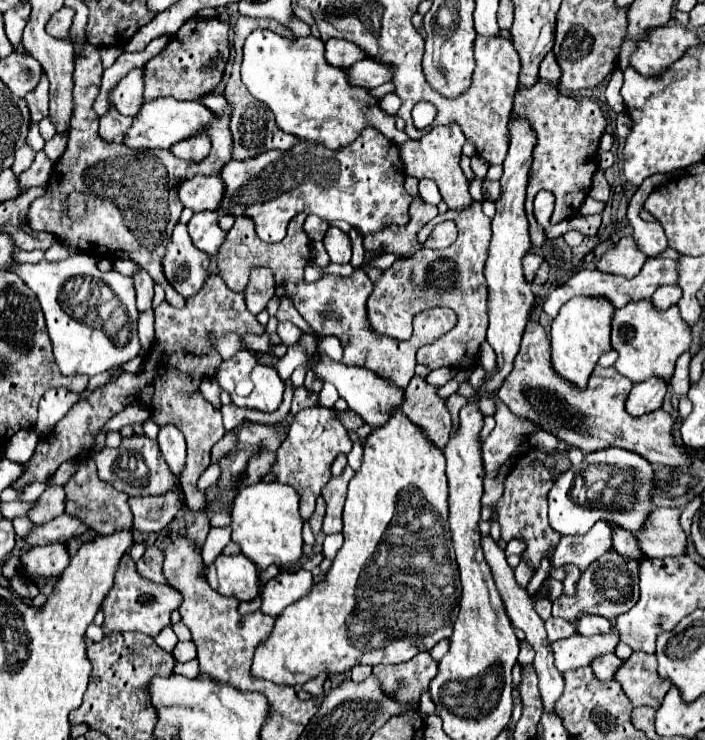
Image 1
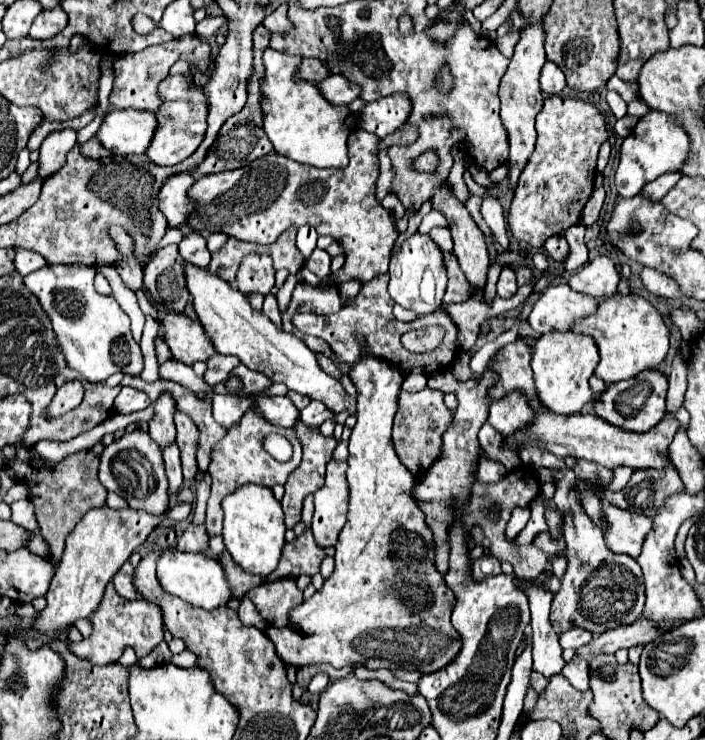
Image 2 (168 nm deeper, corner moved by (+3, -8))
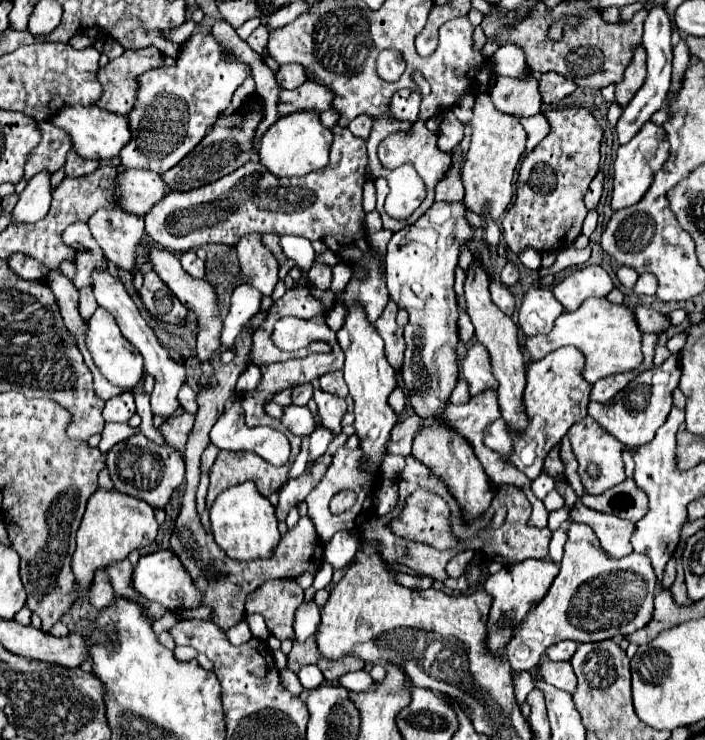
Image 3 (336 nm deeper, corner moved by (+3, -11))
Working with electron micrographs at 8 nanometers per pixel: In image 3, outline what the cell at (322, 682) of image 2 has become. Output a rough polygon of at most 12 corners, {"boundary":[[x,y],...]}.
{"boundary":[[313,665],[297,673],[305,689],[319,687],[325,679]]}

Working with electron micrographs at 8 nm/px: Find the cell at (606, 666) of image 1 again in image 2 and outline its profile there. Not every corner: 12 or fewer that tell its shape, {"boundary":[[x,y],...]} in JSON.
{"boundary":[[573,656],[561,670],[581,692],[587,692],[591,668],[587,660]]}

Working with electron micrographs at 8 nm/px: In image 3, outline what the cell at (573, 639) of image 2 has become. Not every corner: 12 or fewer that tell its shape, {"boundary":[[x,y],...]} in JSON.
{"boundary":[[559,641],[545,651],[549,661],[569,661],[573,641]]}

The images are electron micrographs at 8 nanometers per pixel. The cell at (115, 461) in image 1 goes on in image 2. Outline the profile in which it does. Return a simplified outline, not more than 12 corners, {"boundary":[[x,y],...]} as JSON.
{"boundary":[[143,430],[103,450],[99,480],[135,510],[167,510],[161,450]]}

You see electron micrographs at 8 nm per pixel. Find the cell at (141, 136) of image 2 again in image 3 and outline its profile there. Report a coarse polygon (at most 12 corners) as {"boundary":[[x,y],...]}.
{"boundary":[[83,105],[61,107],[63,129],[83,159],[113,159],[129,139],[127,119]]}

